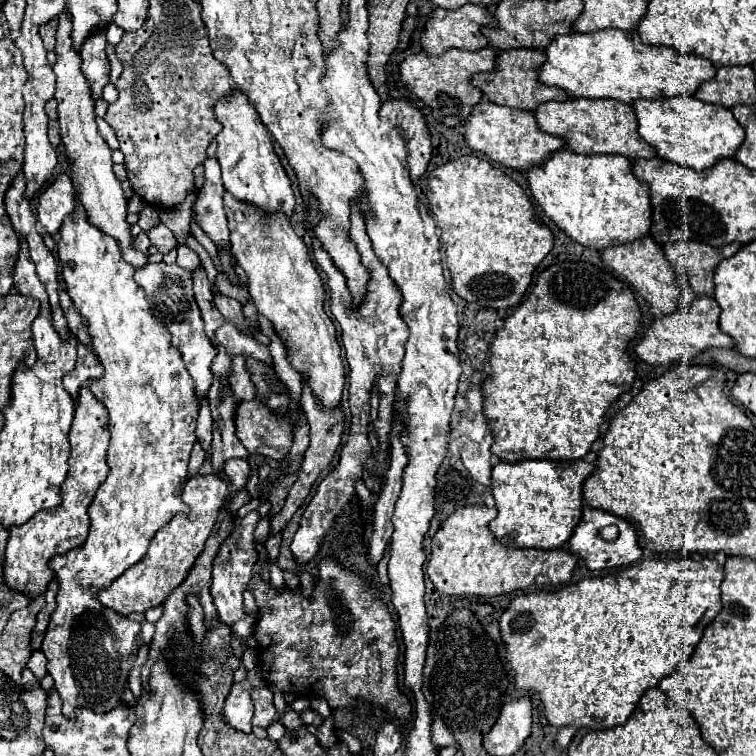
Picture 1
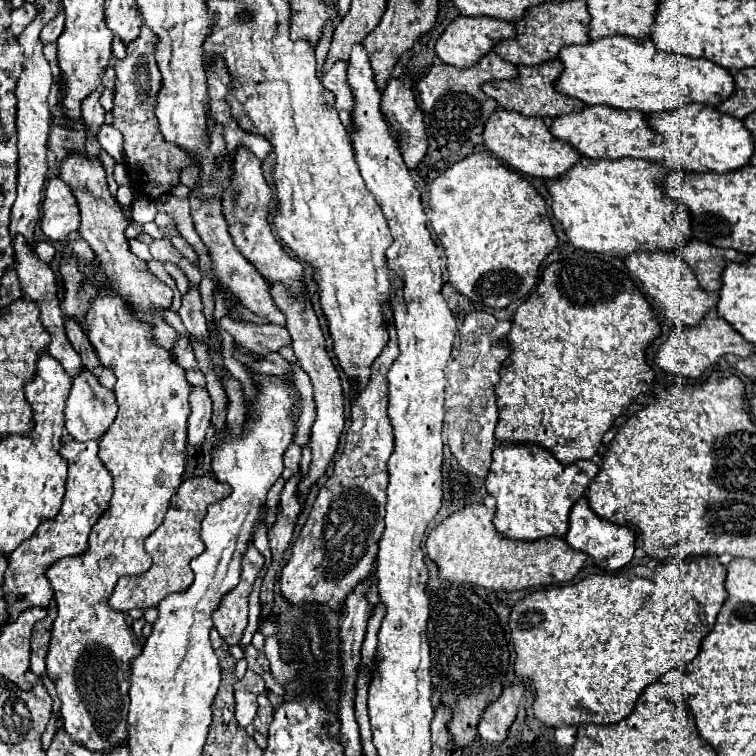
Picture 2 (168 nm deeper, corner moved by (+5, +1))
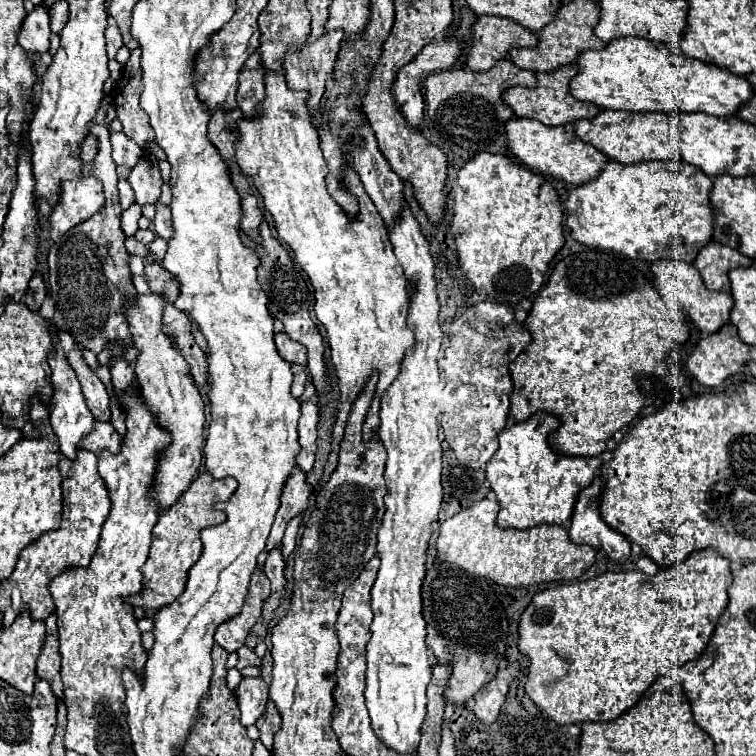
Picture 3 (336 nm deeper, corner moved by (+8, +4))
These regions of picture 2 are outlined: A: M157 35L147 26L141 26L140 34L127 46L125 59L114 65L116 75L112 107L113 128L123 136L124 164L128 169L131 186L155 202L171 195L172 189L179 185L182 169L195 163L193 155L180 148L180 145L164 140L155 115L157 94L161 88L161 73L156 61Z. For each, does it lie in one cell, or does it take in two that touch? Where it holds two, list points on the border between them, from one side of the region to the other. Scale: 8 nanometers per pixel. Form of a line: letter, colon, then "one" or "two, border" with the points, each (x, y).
A: one

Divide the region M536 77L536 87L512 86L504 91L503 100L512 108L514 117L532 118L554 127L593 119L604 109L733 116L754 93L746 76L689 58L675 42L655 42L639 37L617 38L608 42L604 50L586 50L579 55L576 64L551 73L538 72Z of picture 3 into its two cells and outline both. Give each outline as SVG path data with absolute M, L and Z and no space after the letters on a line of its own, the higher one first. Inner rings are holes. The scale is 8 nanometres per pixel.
M617 38L608 42L604 50L586 50L579 55L576 66L579 74L570 85L573 98L604 109L665 114L704 112L725 117L737 115L738 107L746 104L754 93L746 76L689 58L675 42Z
M576 64L563 66L551 73L538 72L536 73L536 87L512 86L504 91L503 100L512 108L514 117L532 118L545 126L573 125L578 120L593 119L595 115L604 112L604 108L596 107L596 104L592 104L592 102L573 98L570 85L577 74L579 74L579 68Z

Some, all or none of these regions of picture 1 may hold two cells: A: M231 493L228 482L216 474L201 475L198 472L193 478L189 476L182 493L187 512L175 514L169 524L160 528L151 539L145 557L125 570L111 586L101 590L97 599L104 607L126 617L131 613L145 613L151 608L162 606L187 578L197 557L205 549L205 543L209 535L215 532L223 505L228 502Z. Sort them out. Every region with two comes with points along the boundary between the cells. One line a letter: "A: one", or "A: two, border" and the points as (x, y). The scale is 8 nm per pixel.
A: one

